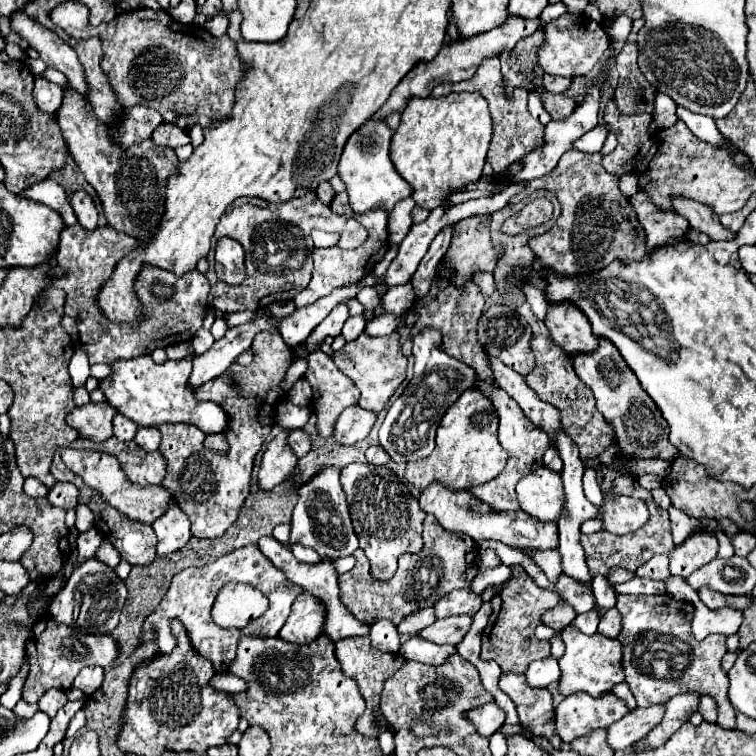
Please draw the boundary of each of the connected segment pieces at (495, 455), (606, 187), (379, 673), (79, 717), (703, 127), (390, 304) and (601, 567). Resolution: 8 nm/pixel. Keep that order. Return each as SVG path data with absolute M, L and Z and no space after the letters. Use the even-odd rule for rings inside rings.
M468 389L460 399L448 407L436 433L436 449L420 461L406 467L406 483L410 489L422 491L428 483L438 481L452 489L472 489L494 479L502 469L502 445L498 441L498 413L488 397L478 389Z
M578 149L564 153L556 169L548 173L548 189L556 191L562 213L550 231L530 239L530 247L540 263L562 275L582 275L604 269L614 259L628 263L646 255L644 227L628 197L620 193L618 175L602 167L602 155L582 153Z
M348 637L348 639L342 639L342 641L336 641L336 659L342 665L342 673L358 683L360 693L362 693L362 697L366 701L366 710L357 720L356 730L370 738L378 737L380 731L391 731L393 733L392 725L384 719L384 715L380 711L380 691L382 691L386 679L390 675L394 675L406 663L406 659L402 655L398 655L398 653L382 653L382 651L374 649L370 645L370 637ZM375 718L379 721L379 729L374 725Z
M80 709L80 711L74 715L74 719L70 721L70 727L68 727L66 737L74 737L84 725L86 725L86 713L84 713L84 709Z
M680 107L680 121L684 121L684 123L688 125L688 129L690 129L696 137L704 139L706 143L714 143L714 145L718 145L718 147L732 147L730 141L724 139L724 137L718 133L712 117L708 117L708 115L696 115L696 113Z
M410 283L402 285L402 287L392 287L390 293L386 293L382 297L384 301L384 311L386 313L394 313L394 315L404 315L412 305L414 305L414 289Z
M620 475L616 479L616 491L624 491L624 489L630 489L630 491L636 491L636 497L640 497L646 505L648 505L648 511L650 511L650 519L648 523L642 525L642 529L636 529L628 535L610 535L606 531L602 533L594 533L594 535L582 535L582 547L584 547L584 553L586 553L586 565L590 569L590 575L596 577L596 575L602 575L606 577L610 573L612 567L622 567L622 569L628 569L628 571L636 571L640 565L644 565L650 557L654 555L660 555L660 553L668 553L674 543L672 543L672 531L670 531L670 517L668 517L668 511L660 509L650 493L646 489L642 489L640 485L636 485L636 481L628 475Z

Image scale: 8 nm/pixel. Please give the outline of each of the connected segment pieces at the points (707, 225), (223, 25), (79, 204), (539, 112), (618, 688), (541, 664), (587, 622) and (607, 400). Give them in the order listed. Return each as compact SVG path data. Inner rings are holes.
M676 195L672 199L672 209L686 217L690 227L706 233L710 239L714 241L724 241L724 239L734 239L734 233L730 233L728 229L724 229L718 221L718 215L714 211L710 211L704 203L698 203L694 199L688 199L688 197L682 197L682 195Z
M216 15L206 22L204 28L215 37L222 36L227 33L227 18Z
M76 191L70 197L70 205L78 217L78 223L86 229L86 231L94 231L98 227L98 211L96 205L92 201L92 197L86 191Z
M530 93L530 99L528 99L528 107L530 107L530 113L532 117L536 117L542 125L546 125L550 121L550 115L544 111L544 105L542 105L542 99L540 95L536 93Z
M626 682L614 686L612 693L617 697L623 699L627 705L630 706L629 710L634 710L637 707L636 700L634 699L634 696L632 695Z
M550 655L550 657L534 661L528 667L526 677L528 677L528 683L532 687L548 687L550 683L556 683L556 679L560 679L560 669L556 667L554 657Z
M591 609L588 613L577 615L571 625L586 635L594 635L596 633L596 627L598 627L598 621L600 621L598 611Z
M600 341L596 353L578 355L572 361L574 361L578 377L592 389L598 411L614 429L616 443L624 457L654 457L654 459L664 459L664 461L676 459L678 451L668 441L668 433L670 433L668 423L662 419L662 413L656 407L656 403L640 387L640 381L636 379L636 375L620 359L612 343Z

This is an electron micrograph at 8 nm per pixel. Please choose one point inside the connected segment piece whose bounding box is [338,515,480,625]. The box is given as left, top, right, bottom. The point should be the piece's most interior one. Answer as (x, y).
(448, 561)

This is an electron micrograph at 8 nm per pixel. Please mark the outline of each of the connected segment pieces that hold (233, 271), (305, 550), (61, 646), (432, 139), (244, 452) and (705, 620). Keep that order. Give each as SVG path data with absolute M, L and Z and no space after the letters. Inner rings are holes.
M224 237L216 243L216 273L230 285L240 285L244 281L244 251L238 241Z
M294 543L292 545L292 553L294 553L294 557L298 559L298 561L308 561L308 563L312 563L312 561L316 561L316 559L322 559L314 549L310 549L310 547L304 547L304 545L300 545L300 543Z
M42 619L34 625L32 637L28 639L26 649L28 649L28 659L30 659L30 675L22 689L22 699L26 703L38 703L44 691L52 687L68 691L72 687L74 677L80 673L80 669L88 665L108 667L120 655L118 641L112 635L82 635L68 625L56 623L54 619Z
M450 93L446 97L412 99L392 137L390 159L396 171L414 187L412 199L422 209L436 209L460 187L480 179L492 141L488 101L480 93Z
M262 331L254 337L252 351L254 361L248 367L232 365L218 379L198 387L200 399L220 403L230 415L230 429L226 431L230 445L228 455L216 455L202 447L206 434L194 425L180 423L160 427L162 443L158 451L166 457L168 463L162 485L176 495L178 507L190 519L190 531L198 539L220 537L234 523L244 505L244 499L250 493L250 477L256 453L262 449L270 429L276 423L276 409L268 407L268 401L280 401L280 381L292 363L292 349L278 333Z
M694 603L694 621L692 621L692 633L696 639L704 639L712 633L722 635L734 635L738 627L742 625L742 611L738 609L720 609L720 611L708 611L704 603Z

